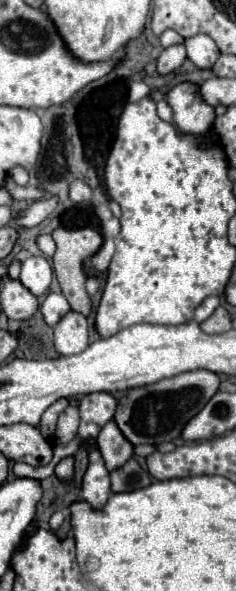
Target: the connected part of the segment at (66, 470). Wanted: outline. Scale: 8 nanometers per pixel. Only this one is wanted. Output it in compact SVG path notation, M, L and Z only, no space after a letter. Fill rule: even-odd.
M73 456L61 460L57 466L55 466L55 474L61 478L61 480L69 480L73 476Z

